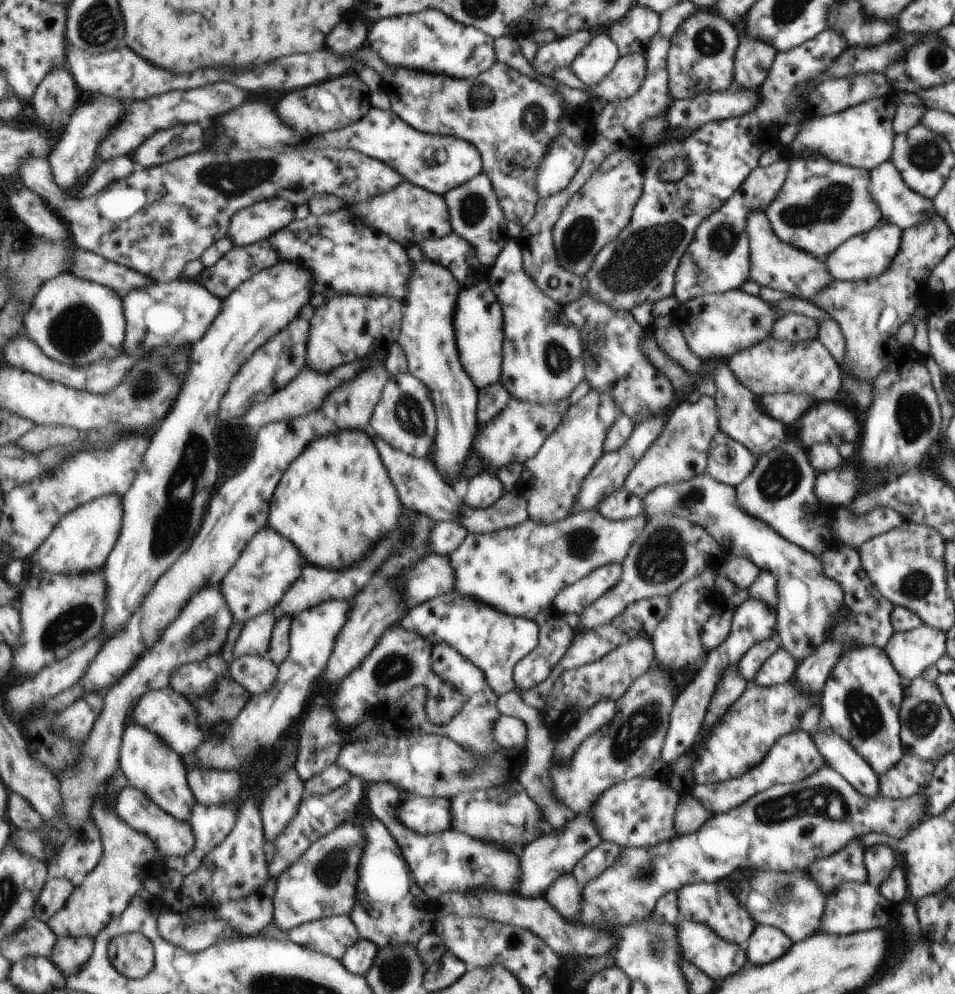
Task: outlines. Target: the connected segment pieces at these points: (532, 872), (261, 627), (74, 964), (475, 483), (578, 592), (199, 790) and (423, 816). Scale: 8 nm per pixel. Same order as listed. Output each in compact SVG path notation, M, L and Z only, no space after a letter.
M587 812L574 814L564 822L562 828L551 828L538 841L533 841L520 852L522 864L521 894L529 898L545 896L557 878L561 877L562 874L571 873L574 866L601 840L601 833L594 825L592 816Z
M268 610L243 624L232 650L235 658L247 655L267 656L277 620L275 613L274 610Z
M58 937L51 959L69 978L93 956L95 943L93 937Z
M483 470L469 480L463 502L473 508L486 509L497 504L506 491L501 479L495 473Z
M620 564L600 566L586 577L563 588L555 597L553 606L563 615L571 612L580 615L586 606L597 601L609 589L613 589L621 574Z
M187 767L188 781L199 803L207 807L231 803L243 790L241 774L205 767Z
M407 796L396 817L421 834L442 833L454 826L452 800L447 797Z

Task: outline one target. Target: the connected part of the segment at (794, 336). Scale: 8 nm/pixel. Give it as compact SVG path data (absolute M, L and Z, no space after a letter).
M787 313L774 322L773 333L769 337L789 342L808 341L817 337L817 330L815 319Z

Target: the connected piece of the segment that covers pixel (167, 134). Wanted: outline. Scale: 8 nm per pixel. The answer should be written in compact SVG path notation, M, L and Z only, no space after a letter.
M175 124L148 138L131 157L144 168L165 165L179 157L198 153L205 148L205 126L202 124Z

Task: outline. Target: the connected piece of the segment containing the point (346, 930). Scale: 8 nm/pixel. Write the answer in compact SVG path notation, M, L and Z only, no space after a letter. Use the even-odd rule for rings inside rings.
M349 915L311 921L289 931L290 939L315 952L342 960L362 934Z

